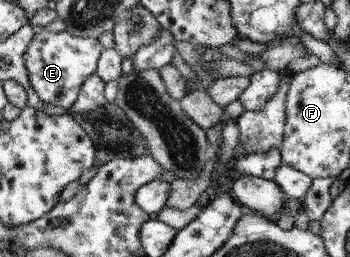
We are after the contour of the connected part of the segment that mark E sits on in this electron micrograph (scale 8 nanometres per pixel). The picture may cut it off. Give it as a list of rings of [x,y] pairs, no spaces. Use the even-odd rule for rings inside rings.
[[[47,28],[37,29],[24,54],[30,85],[43,103],[69,110],[75,104],[83,83],[95,74],[103,51],[99,39],[76,37],[67,30],[53,33]]]

